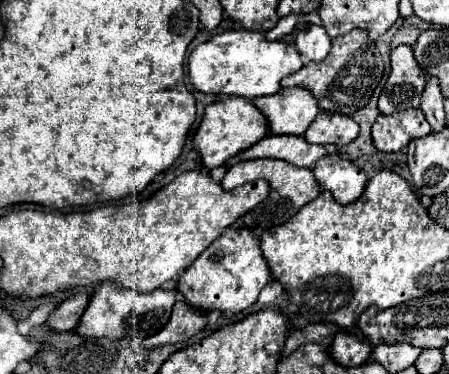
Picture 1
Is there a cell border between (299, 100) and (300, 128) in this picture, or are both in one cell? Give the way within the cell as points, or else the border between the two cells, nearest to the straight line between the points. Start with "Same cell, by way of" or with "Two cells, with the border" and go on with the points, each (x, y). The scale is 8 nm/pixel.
Same cell, by way of (296, 119)

